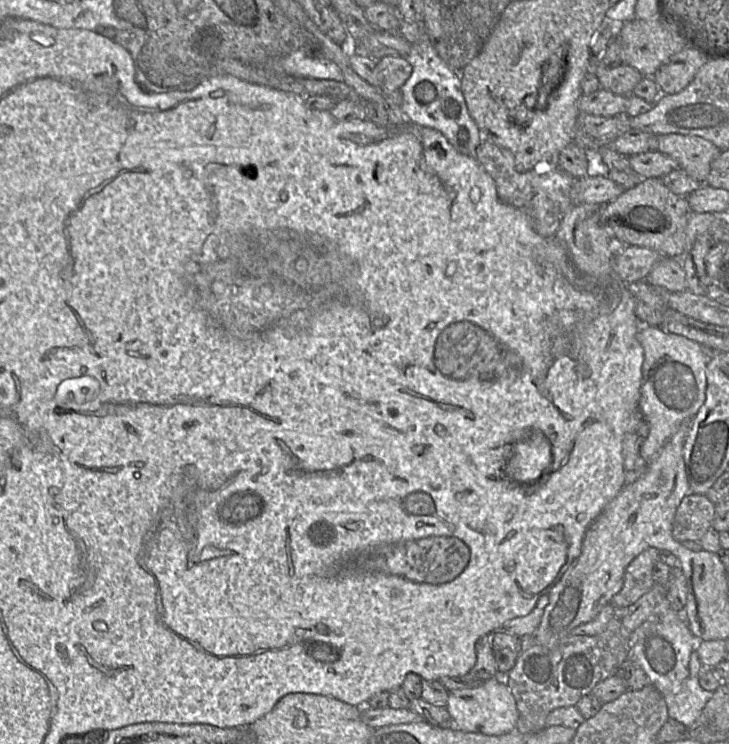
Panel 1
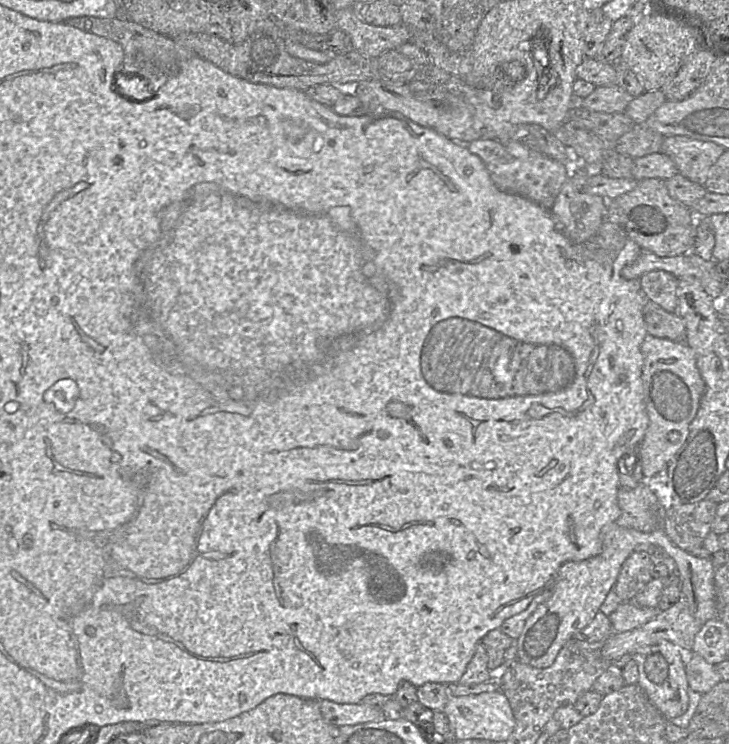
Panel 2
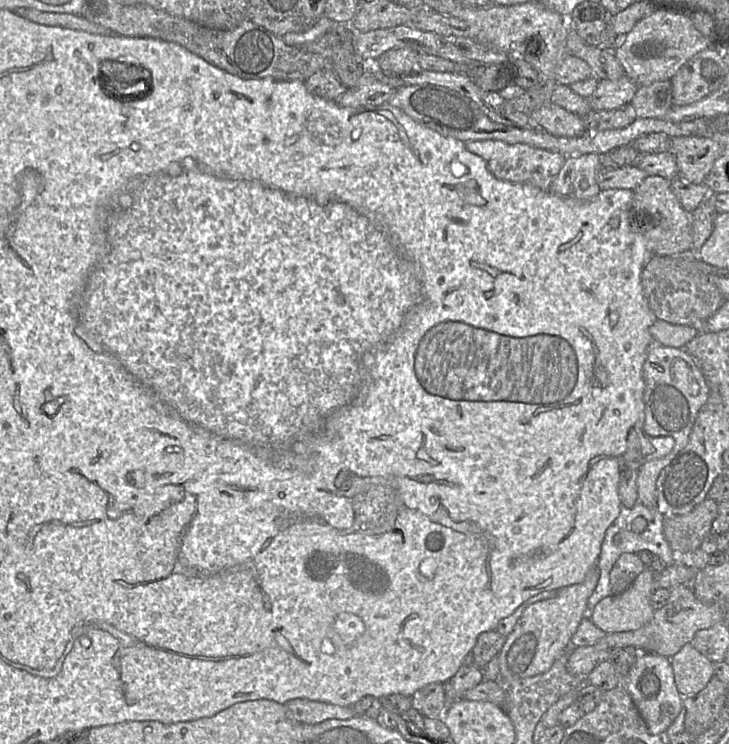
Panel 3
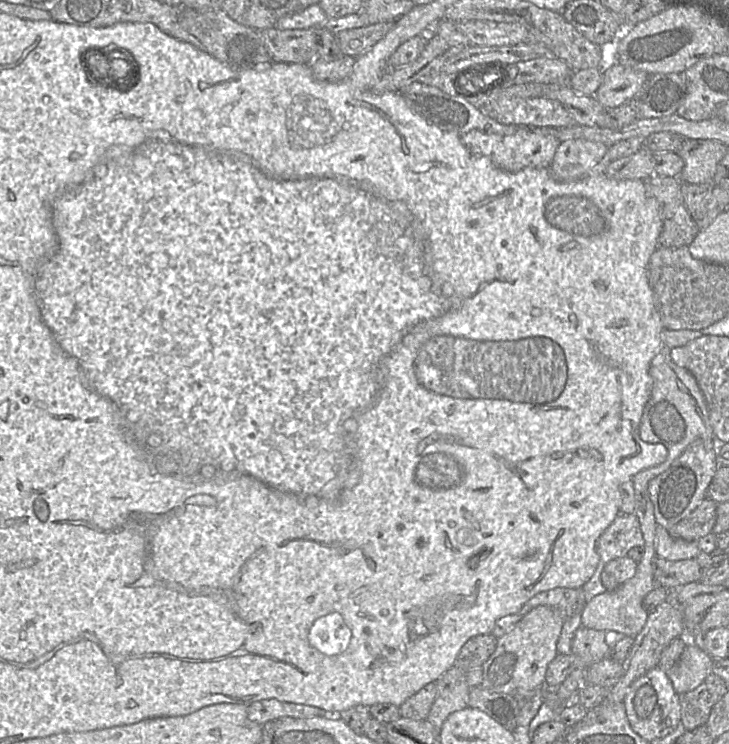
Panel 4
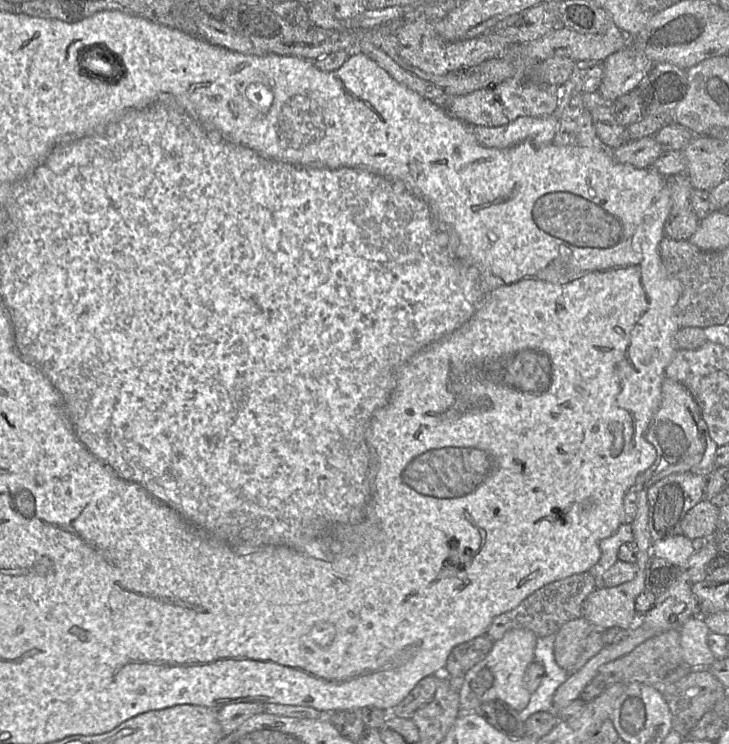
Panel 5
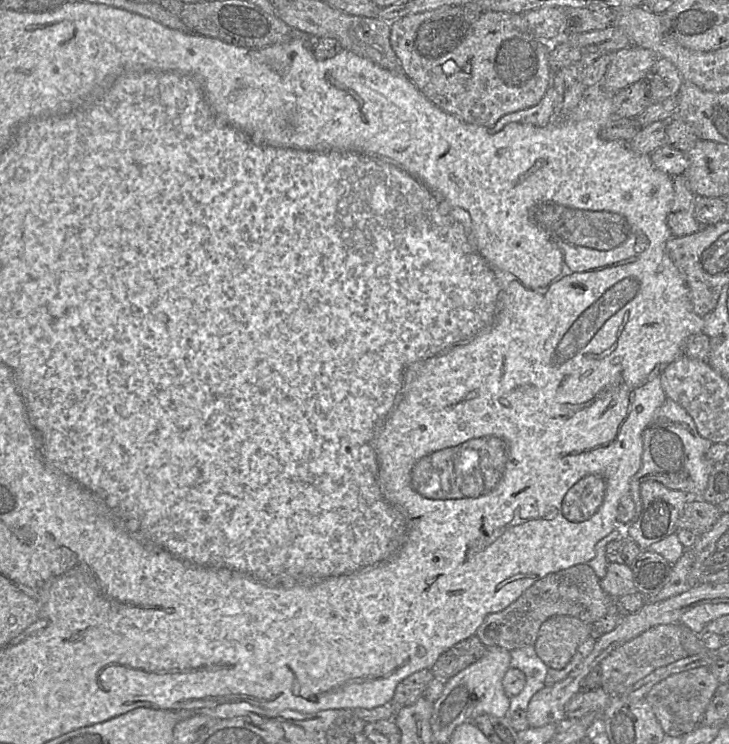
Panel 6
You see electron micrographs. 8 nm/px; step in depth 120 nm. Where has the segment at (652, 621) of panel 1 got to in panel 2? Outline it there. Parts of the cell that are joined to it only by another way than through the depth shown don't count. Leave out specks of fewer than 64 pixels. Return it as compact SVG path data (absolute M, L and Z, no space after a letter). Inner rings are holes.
M663 641L638 649L631 655L638 666L637 684L651 703L667 721L681 716L688 707L689 688L684 665L684 652L675 644Z

